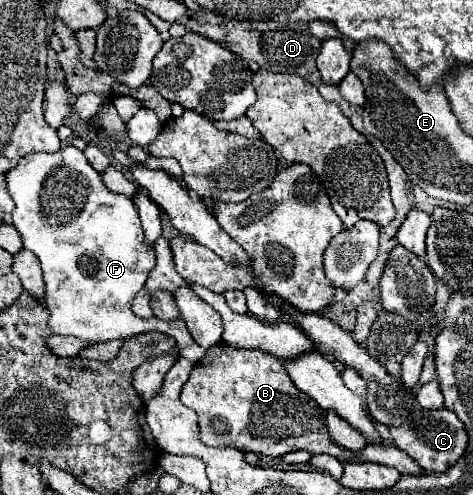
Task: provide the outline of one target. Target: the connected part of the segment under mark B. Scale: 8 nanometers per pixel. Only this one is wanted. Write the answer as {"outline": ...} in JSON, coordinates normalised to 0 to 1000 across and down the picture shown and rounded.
{"outline":[[[459,693],[446,705],[438,705],[429,729],[408,741],[400,770],[387,778],[383,814],[416,834],[425,895],[446,899],[446,903],[497,903],[514,915],[535,911],[539,919],[569,919],[569,923],[594,923],[603,915],[636,907],[636,911],[658,911],[658,915],[691,915],[691,919],[712,923],[717,931],[784,931],[801,939],[822,939],[822,943],[835,943],[848,960],[899,956],[882,939],[882,931],[865,927],[860,915],[839,907],[835,899],[776,899],[763,915],[746,915],[746,911],[729,911],[712,903],[696,887],[687,834],[674,826],[674,818],[649,794],[628,790],[628,782],[607,758],[603,737],[586,721],[548,705],[493,705],[476,693]]]}

